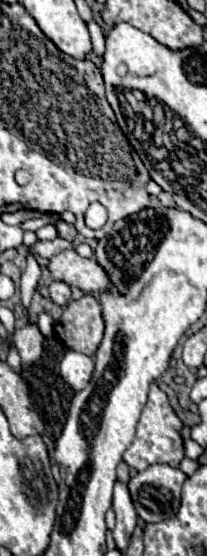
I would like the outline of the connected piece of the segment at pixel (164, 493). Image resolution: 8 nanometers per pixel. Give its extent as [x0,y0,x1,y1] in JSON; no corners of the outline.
[130,463,186,523]

